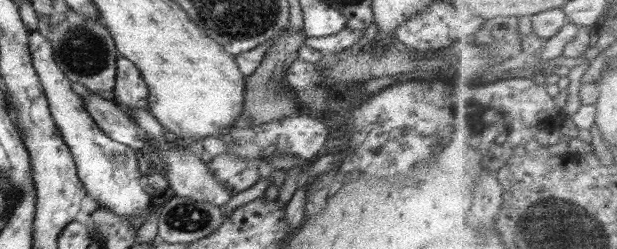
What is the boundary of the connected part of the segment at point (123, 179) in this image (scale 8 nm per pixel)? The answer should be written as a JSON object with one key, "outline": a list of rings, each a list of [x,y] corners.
{"outline":[[[30,30],[29,33],[28,49],[32,65],[42,83],[54,123],[68,146],[70,154],[73,155],[83,189],[97,205],[110,209],[118,216],[130,217],[134,225],[140,228],[140,225],[143,226],[147,222],[145,214],[148,213],[151,196],[144,191],[146,183],[139,171],[136,151],[110,139],[96,125],[86,111],[82,97],[70,88],[73,81],[58,67],[49,40],[46,40],[39,30]]]}

